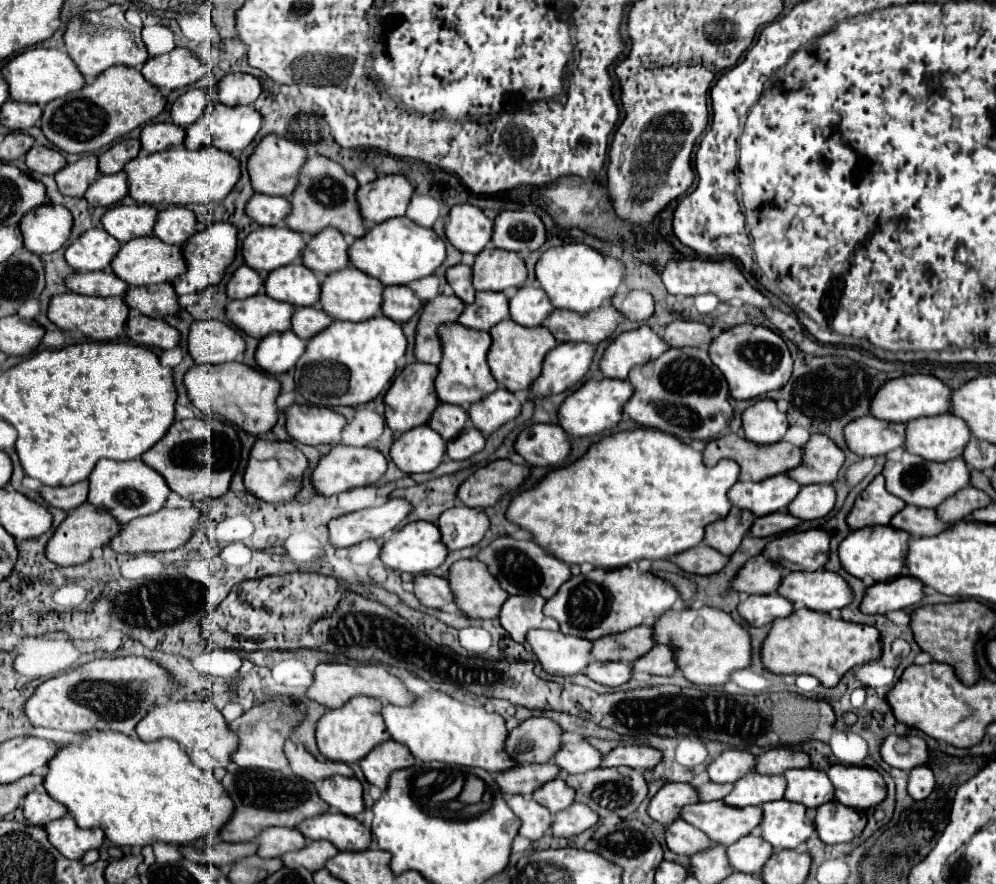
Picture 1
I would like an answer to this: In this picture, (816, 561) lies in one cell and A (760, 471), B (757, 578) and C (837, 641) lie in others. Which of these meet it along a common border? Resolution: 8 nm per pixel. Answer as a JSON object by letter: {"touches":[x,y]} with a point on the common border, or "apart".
{"A":"apart","B":{"touches":[773,561]},"C":"apart"}

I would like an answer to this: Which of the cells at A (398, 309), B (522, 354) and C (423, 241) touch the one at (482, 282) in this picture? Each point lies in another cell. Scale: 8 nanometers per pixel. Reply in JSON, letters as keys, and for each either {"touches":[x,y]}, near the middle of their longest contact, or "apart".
{"A":"apart","B":"apart","C":"apart"}

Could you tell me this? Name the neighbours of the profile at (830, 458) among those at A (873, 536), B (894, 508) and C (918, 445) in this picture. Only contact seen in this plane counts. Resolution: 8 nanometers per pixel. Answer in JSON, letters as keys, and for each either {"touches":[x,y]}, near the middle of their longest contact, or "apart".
{"A":"apart","B":"apart","C":"apart"}

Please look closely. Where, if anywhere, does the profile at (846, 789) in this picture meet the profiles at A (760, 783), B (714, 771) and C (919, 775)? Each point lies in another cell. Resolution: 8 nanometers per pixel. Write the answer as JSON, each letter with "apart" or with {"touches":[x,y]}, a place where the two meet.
{"A":"apart","B":"apart","C":"apart"}

